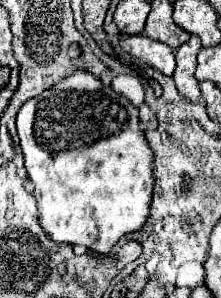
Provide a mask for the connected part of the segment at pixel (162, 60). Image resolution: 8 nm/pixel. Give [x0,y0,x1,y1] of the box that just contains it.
[120,35,176,77]

